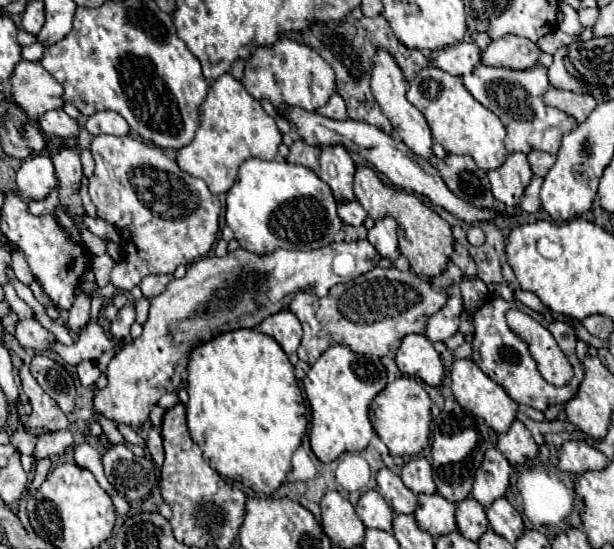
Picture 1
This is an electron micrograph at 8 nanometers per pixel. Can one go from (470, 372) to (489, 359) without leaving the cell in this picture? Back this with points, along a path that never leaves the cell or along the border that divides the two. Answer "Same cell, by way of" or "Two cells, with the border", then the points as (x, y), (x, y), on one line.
Two cells, with the border (472, 359), (491, 380), (502, 386), (505, 392), (519, 406)

